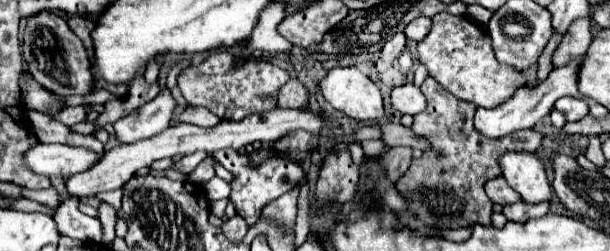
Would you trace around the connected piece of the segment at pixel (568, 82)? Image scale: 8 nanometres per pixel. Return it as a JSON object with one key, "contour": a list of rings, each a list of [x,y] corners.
{"contour":[[[577,58],[575,62],[569,62],[563,68],[551,70],[551,74],[535,88],[519,86],[517,92],[507,102],[499,104],[497,108],[477,108],[475,130],[487,138],[501,138],[501,136],[507,136],[507,134],[521,130],[521,128],[533,128],[543,116],[547,116],[553,110],[553,104],[557,98],[579,96],[579,92],[577,92],[577,64],[581,64],[581,58]]]}

